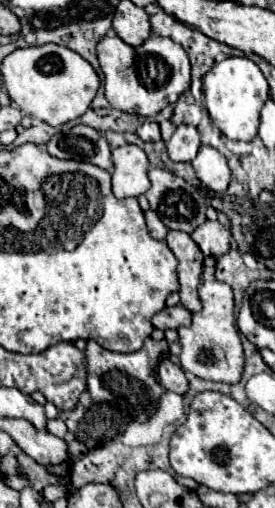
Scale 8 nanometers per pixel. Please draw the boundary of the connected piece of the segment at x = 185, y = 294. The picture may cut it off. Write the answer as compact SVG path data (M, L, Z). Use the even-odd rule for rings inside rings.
M168 231L166 243L172 249L172 253L178 259L178 279L180 279L180 305L186 307L190 313L200 311L200 299L198 299L198 285L202 275L202 251L192 241L188 233L182 231Z

